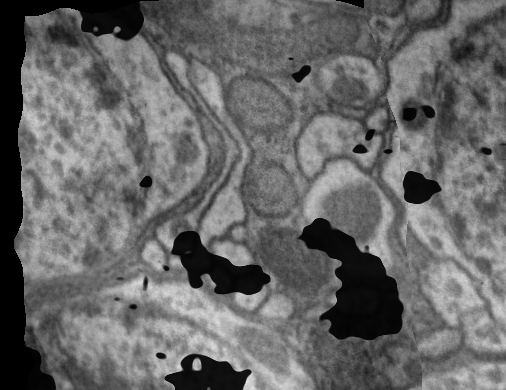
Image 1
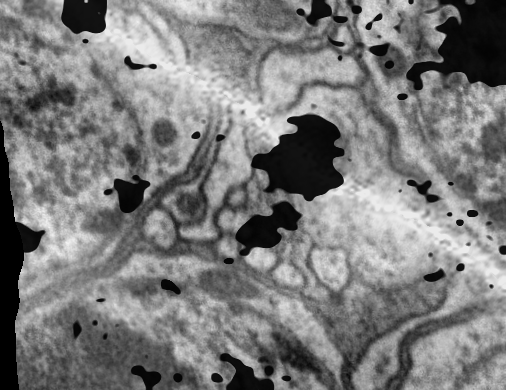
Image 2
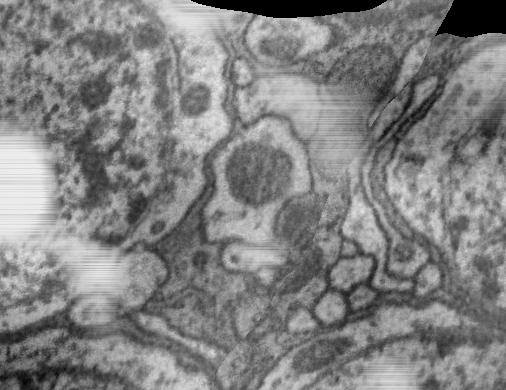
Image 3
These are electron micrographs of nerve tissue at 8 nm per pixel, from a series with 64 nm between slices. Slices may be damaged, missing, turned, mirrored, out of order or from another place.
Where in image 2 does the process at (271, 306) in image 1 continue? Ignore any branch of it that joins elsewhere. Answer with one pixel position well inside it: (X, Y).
(285, 275)

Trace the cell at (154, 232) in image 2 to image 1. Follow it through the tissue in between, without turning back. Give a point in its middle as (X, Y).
(153, 254)

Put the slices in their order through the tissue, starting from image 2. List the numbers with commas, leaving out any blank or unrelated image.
2, 3, 1

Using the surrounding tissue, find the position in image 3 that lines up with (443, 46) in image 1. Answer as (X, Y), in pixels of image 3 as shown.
(173, 31)

